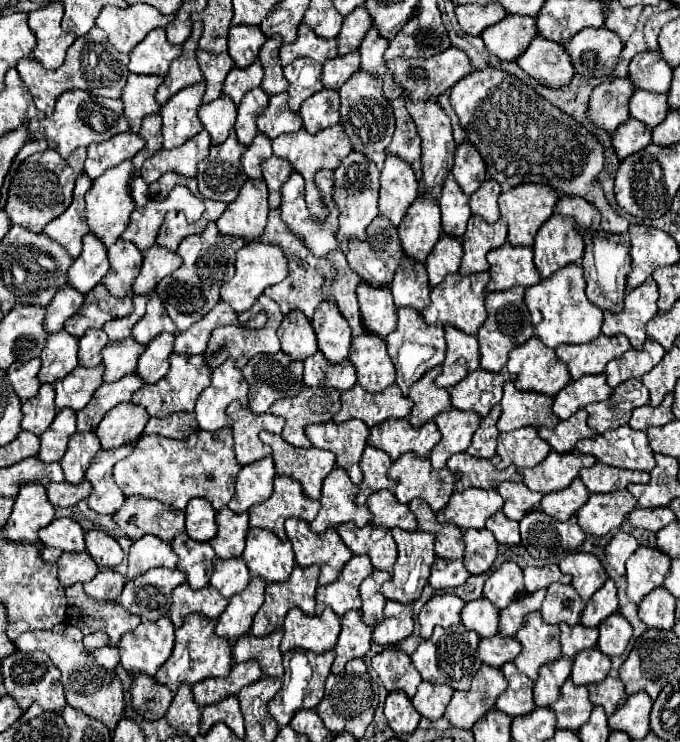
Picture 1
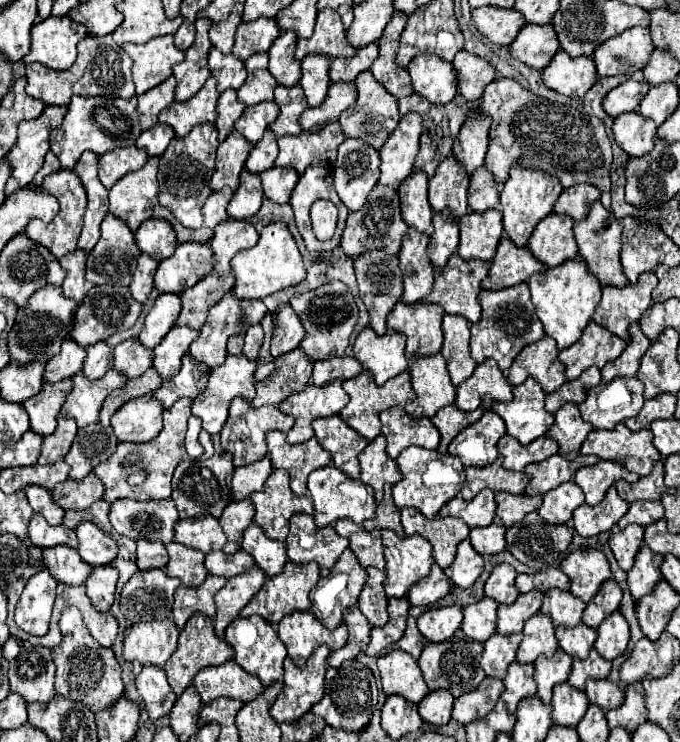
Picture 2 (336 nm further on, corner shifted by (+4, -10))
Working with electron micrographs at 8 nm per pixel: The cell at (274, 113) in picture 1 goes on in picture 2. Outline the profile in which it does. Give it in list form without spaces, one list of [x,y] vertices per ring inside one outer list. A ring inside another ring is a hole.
[[[278,84],[274,88],[274,100],[280,106],[280,114],[278,114],[276,122],[270,126],[272,132],[276,134],[276,138],[286,136],[286,134],[300,134],[302,132],[300,116],[308,108],[302,86],[296,84],[294,88],[288,88],[288,86]]]

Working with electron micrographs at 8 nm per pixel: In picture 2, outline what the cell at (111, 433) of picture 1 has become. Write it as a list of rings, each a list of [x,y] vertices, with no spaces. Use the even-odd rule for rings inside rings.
[[[152,396],[130,400],[112,416],[114,434],[120,442],[148,442],[162,430],[162,410]]]

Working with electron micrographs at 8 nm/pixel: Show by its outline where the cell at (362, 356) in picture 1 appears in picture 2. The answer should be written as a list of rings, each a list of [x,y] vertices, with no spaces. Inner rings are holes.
[[[366,326],[358,334],[352,350],[354,358],[360,360],[362,366],[374,374],[374,382],[378,386],[404,372],[408,364],[404,356],[404,338],[390,328],[384,336],[378,336]]]

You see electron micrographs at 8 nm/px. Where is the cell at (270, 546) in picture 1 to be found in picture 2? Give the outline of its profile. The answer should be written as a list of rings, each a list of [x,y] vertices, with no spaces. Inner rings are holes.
[[[252,522],[252,524],[244,530],[242,548],[244,548],[248,554],[254,556],[256,564],[264,570],[264,574],[266,574],[268,578],[280,574],[282,568],[284,568],[284,564],[288,562],[284,542],[266,538],[264,530],[262,530],[256,522]]]

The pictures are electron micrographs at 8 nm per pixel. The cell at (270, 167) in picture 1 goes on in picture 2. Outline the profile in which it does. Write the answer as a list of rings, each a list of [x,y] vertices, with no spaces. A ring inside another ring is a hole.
[[[278,166],[260,174],[264,194],[278,204],[284,204],[290,200],[290,194],[292,194],[298,178],[300,178],[300,174],[294,168],[278,168]]]

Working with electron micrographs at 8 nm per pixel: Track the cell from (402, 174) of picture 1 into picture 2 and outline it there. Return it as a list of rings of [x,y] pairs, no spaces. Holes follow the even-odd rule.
[[[416,112],[404,114],[396,130],[380,148],[382,164],[378,184],[398,188],[398,182],[402,182],[412,174],[420,136],[422,136],[422,118]]]

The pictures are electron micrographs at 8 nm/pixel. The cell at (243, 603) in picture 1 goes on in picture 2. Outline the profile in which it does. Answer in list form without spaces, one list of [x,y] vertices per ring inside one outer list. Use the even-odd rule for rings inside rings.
[[[252,566],[244,574],[238,574],[226,582],[222,590],[216,594],[216,618],[214,618],[214,628],[216,634],[222,636],[226,626],[238,618],[240,610],[250,602],[250,598],[262,588],[266,576],[258,566]]]

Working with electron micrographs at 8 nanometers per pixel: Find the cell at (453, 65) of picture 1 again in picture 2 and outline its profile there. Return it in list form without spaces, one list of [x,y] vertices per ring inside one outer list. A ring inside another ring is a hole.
[[[466,50],[458,52],[452,64],[458,70],[458,92],[468,102],[480,100],[484,88],[492,80],[496,80],[494,66],[486,58],[480,58],[480,56],[470,54]]]

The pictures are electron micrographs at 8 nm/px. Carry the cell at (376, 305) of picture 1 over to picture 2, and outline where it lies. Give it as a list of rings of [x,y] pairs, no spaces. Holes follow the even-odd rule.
[[[368,250],[354,260],[354,270],[360,296],[370,314],[370,328],[382,336],[386,332],[386,316],[402,296],[402,272],[398,268],[398,258],[390,256],[386,250]]]

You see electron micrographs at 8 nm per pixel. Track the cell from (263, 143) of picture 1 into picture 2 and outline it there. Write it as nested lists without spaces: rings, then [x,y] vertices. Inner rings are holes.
[[[266,130],[264,138],[254,146],[254,150],[250,152],[248,160],[246,160],[246,168],[254,174],[260,174],[268,168],[274,166],[278,154],[278,146],[276,146],[276,136],[272,130]]]

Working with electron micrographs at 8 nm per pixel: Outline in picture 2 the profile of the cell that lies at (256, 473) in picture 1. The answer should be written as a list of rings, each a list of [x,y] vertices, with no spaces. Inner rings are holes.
[[[268,456],[254,462],[254,464],[236,468],[234,476],[232,476],[232,496],[234,496],[234,500],[244,500],[252,492],[262,490],[270,472],[272,472],[272,464],[270,464]]]

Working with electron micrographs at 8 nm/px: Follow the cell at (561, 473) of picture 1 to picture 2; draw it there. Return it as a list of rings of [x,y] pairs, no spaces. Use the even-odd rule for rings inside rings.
[[[560,454],[550,456],[548,460],[542,460],[538,464],[528,464],[524,472],[530,476],[530,482],[526,486],[526,494],[540,496],[548,490],[556,488],[558,484],[570,482],[574,474],[584,466],[594,466],[600,458],[596,456],[576,456],[574,460],[566,460]]]

